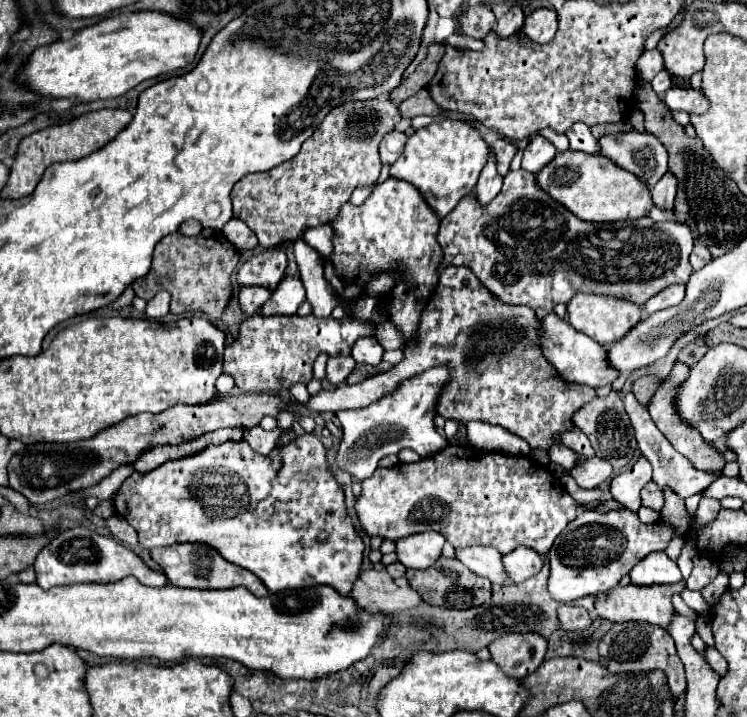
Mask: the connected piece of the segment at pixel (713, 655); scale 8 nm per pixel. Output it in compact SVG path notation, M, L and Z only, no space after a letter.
M706 648L704 660L706 660L718 674L724 674L724 672L726 672L726 660L720 656L720 652L718 652L716 648Z

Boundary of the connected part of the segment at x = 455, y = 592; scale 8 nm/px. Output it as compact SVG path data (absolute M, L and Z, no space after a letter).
M438 558L436 564L426 570L408 568L406 578L408 578L412 590L416 590L422 596L422 600L432 606L450 606L456 610L464 610L464 608L480 606L480 604L488 602L488 598L492 596L490 594L492 584L488 582L488 578L474 574L472 570L468 570L462 562L456 562L454 558Z

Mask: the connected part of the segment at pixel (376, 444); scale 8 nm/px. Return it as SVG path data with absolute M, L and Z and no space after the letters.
M440 364L424 374L398 382L392 394L382 396L378 402L360 409L340 410L336 416L342 424L344 440L340 442L336 462L342 470L348 470L358 480L370 478L378 466L378 460L390 454L398 454L404 448L416 450L422 458L432 456L448 446L448 440L436 432L434 418L438 414L438 398L450 380L448 366Z

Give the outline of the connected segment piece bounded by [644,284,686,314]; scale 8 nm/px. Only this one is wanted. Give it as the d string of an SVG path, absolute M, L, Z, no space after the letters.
M676 284L676 286L670 286L668 290L662 290L654 298L650 298L650 302L644 306L646 314L652 314L652 312L658 312L658 310L680 304L682 298L684 298L684 288L686 288L684 284Z

